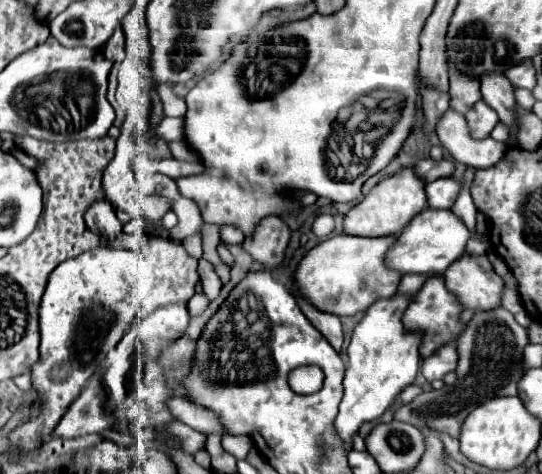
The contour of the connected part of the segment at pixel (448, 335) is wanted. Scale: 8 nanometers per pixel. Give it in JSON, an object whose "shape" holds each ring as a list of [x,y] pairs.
{"shape":[[[429,278],[423,288],[417,292],[415,300],[411,302],[411,306],[405,310],[403,314],[403,322],[407,330],[423,330],[423,344],[421,344],[421,356],[427,358],[429,354],[433,354],[439,346],[443,346],[445,342],[457,340],[463,324],[459,322],[459,314],[461,314],[461,304],[457,302],[457,298],[445,288],[443,278]]]}

